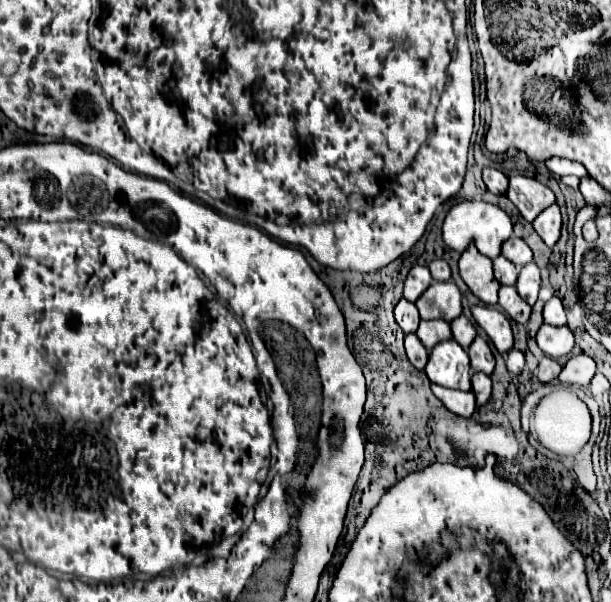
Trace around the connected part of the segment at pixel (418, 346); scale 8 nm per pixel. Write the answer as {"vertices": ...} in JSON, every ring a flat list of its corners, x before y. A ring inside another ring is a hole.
{"vertices":[[407,334,405,336,405,350,407,350,407,356,411,360,411,364,419,370,425,368,427,364,427,358,429,358,429,352,423,348,423,344,417,340,415,334]]}

